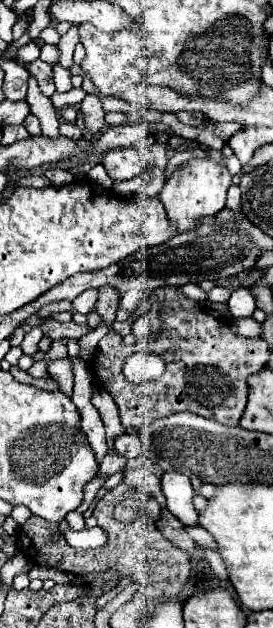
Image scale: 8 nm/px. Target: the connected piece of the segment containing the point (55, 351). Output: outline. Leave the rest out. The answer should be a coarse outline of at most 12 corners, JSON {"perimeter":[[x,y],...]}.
{"perimeter":[[53,341],[45,353],[45,363],[65,357],[65,343]]}

